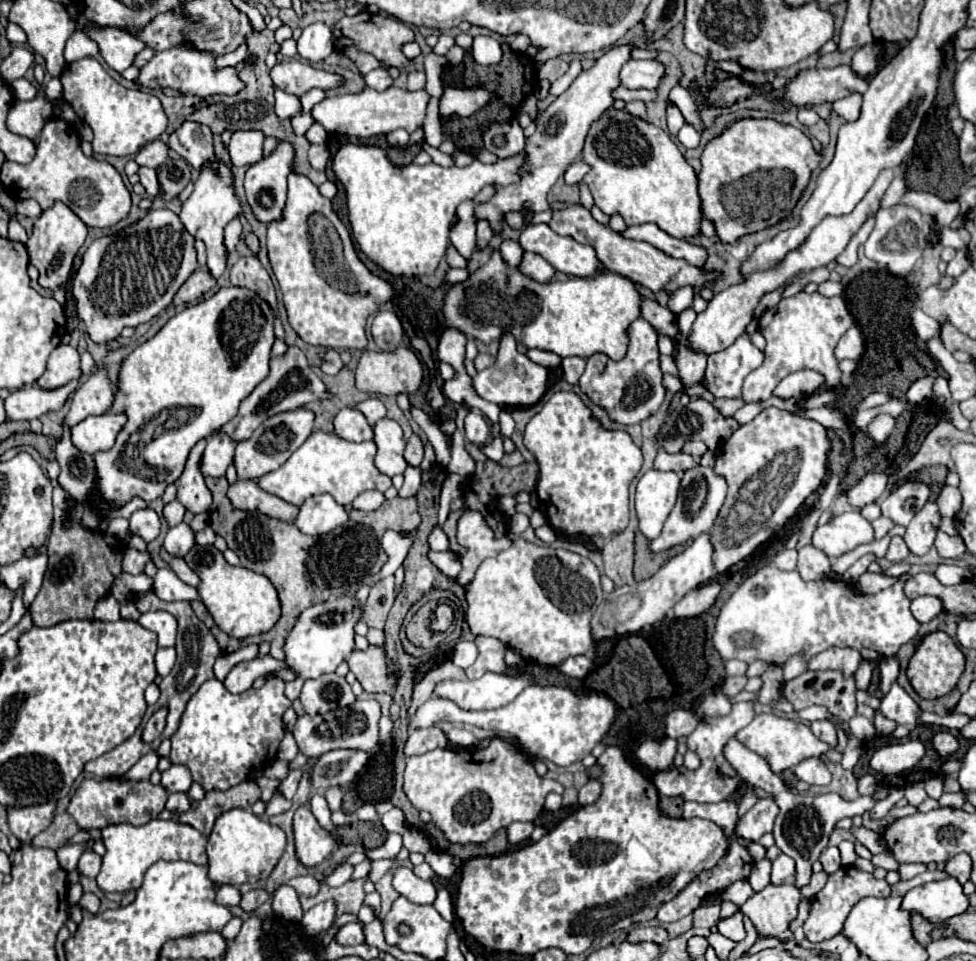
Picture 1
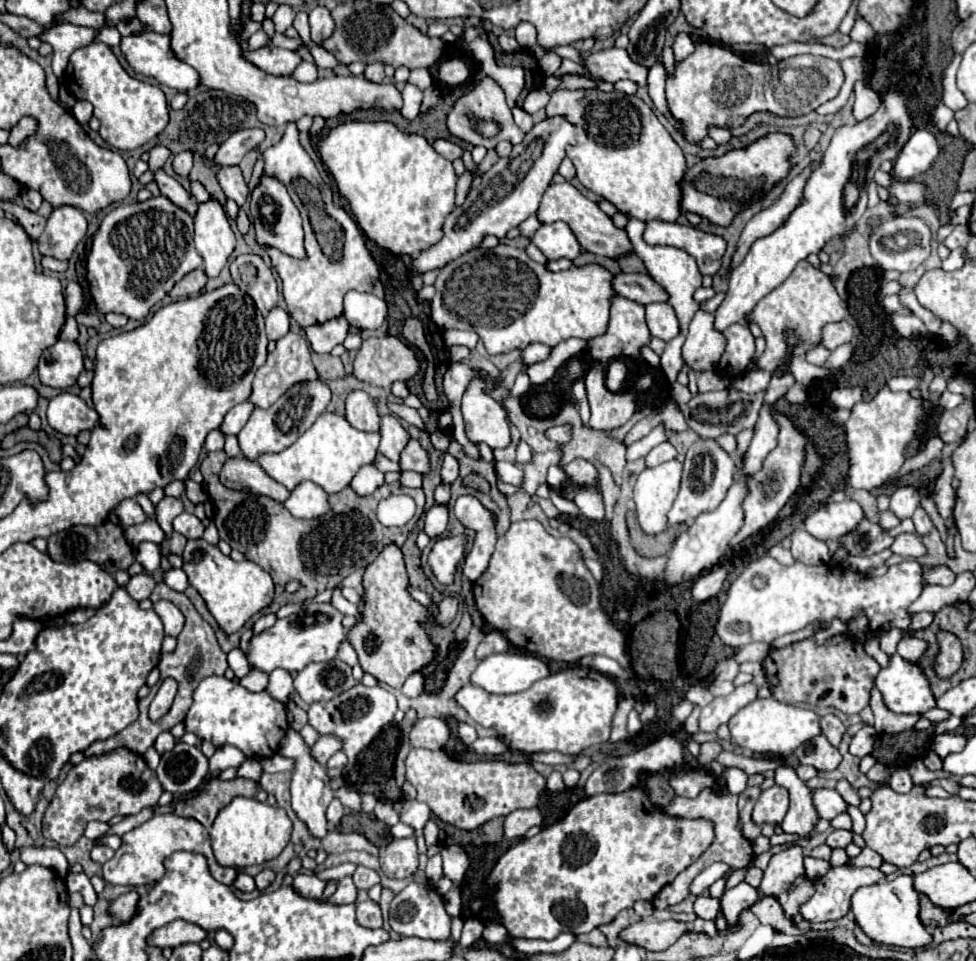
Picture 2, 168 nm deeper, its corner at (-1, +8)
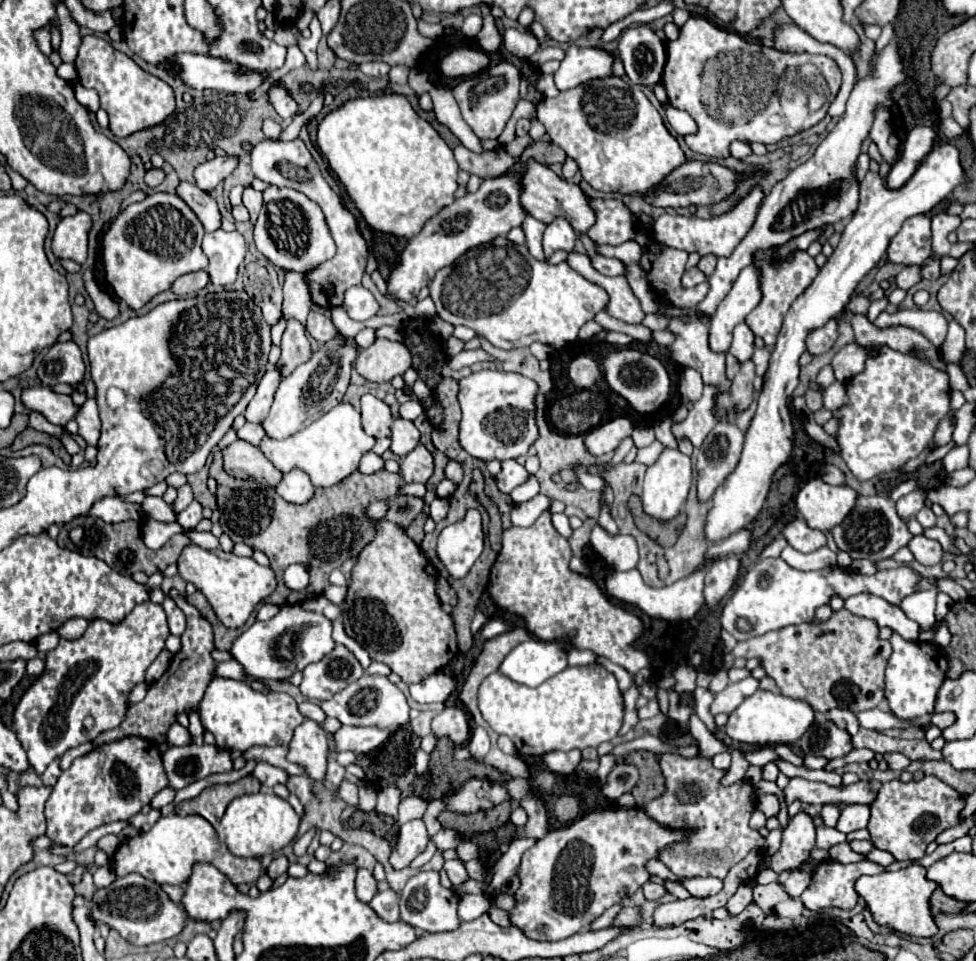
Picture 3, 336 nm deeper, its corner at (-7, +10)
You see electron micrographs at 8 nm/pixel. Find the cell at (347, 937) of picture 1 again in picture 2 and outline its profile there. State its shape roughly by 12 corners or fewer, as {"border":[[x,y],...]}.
{"border":[[369,899],[357,905],[357,923],[381,929],[379,905]]}

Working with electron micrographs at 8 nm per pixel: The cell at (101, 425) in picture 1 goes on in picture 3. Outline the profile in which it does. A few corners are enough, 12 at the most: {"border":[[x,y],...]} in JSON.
{"border":[[25,387],[21,403],[53,425],[67,425],[77,407],[49,387]]}

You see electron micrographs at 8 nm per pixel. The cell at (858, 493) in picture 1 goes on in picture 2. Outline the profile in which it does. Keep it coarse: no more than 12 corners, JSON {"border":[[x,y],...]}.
{"border":[[879,389],[845,423],[849,485],[881,487],[905,461],[921,399]]}

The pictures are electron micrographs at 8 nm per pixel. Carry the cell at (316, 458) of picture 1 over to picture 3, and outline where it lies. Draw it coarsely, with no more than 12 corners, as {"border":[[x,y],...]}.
{"border":[[339,403],[283,441],[259,449],[281,473],[297,467],[333,487],[375,439]]}

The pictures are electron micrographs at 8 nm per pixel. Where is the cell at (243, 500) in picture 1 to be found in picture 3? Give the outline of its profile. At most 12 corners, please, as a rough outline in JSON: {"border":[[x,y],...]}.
{"border":[[243,439],[223,449],[229,475],[275,487],[283,473]]}

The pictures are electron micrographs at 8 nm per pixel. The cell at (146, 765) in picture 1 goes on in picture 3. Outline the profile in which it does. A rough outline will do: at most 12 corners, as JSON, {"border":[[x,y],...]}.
{"border":[[175,723],[167,731],[169,745],[191,745],[187,727]]}

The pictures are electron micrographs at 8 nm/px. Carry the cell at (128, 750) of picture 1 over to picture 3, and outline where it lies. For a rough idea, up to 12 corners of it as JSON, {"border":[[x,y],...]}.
{"border":[[177,591],[183,647],[145,699],[93,745],[153,741],[197,709],[213,679],[213,629]]}

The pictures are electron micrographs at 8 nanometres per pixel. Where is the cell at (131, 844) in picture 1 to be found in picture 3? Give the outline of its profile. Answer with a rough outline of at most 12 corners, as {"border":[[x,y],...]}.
{"border":[[201,815],[161,817],[113,855],[117,877],[189,881],[195,863],[233,885],[255,883],[261,859],[231,855]]}

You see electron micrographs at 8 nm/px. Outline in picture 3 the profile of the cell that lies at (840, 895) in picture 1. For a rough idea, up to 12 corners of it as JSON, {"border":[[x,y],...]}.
{"border":[[821,861],[801,901],[807,909],[853,909],[855,881],[885,867]]}

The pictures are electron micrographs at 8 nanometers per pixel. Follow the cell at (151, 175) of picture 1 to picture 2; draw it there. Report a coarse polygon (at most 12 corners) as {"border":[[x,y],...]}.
{"border":[[163,169],[153,173],[161,195],[189,215],[195,213],[195,201]]}

